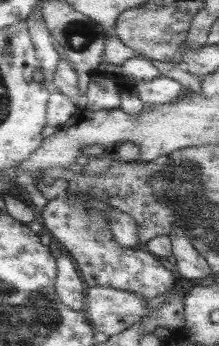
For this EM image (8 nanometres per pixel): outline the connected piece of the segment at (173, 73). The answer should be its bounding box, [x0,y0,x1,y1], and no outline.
[102,36,202,92]

